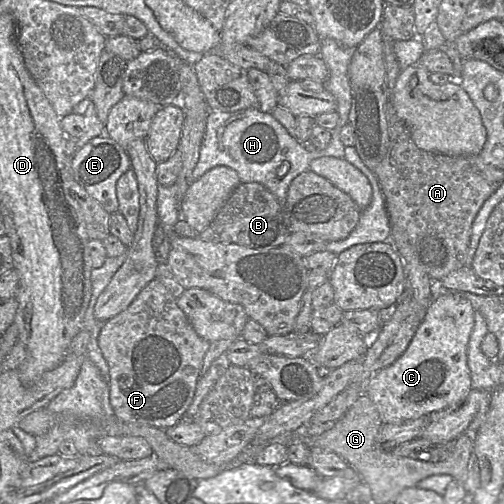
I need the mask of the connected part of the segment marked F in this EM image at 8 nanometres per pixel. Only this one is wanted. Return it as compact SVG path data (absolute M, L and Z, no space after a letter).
M159 280L149 282L124 310L103 324L98 336L98 345L109 369L110 403L115 417L161 429L167 429L186 417L209 343L195 332L178 307L176 297Z

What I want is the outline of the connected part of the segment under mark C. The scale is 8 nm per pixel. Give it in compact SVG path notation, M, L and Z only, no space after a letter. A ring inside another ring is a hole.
M446 292L434 298L407 350L368 381L365 394L361 385L349 383L309 422L337 421L362 395L368 395L372 400L384 424L413 420L456 407L472 390L467 350L474 314L473 306L461 293Z

